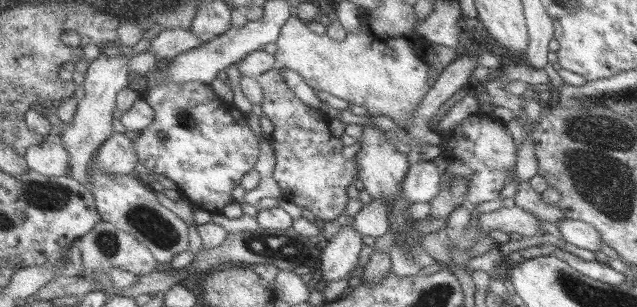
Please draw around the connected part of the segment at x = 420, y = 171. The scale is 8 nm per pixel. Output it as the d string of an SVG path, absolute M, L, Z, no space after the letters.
M424 161L409 168L403 182L401 182L401 193L410 203L431 202L438 196L441 178L438 167L434 161Z

